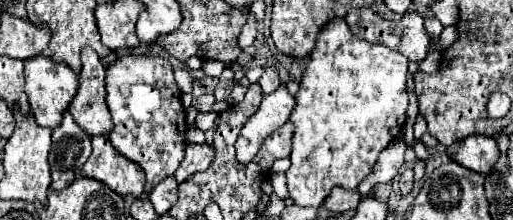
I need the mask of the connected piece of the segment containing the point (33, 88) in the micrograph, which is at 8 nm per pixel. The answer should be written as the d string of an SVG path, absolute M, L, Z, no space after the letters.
M41 55L33 57L31 61L25 63L25 87L23 87L23 91L27 93L31 113L41 127L49 127L49 129L59 127L59 121L63 119L63 113L67 111L69 103L73 101L77 87L79 87L79 77L63 63L55 63L47 57L41 57Z

